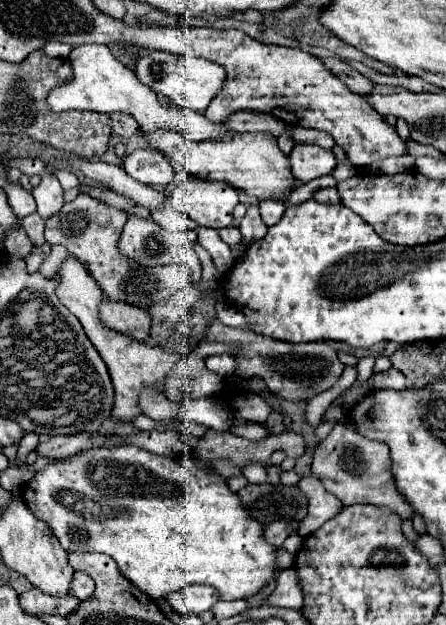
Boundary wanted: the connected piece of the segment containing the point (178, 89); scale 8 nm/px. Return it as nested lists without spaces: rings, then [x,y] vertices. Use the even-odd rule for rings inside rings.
[[[153,51],[141,55],[137,59],[135,75],[143,85],[151,87],[155,93],[165,95],[169,101],[191,111],[205,111],[225,81],[225,69],[221,69],[219,65],[201,57],[189,57],[189,55],[177,57],[165,51]]]

